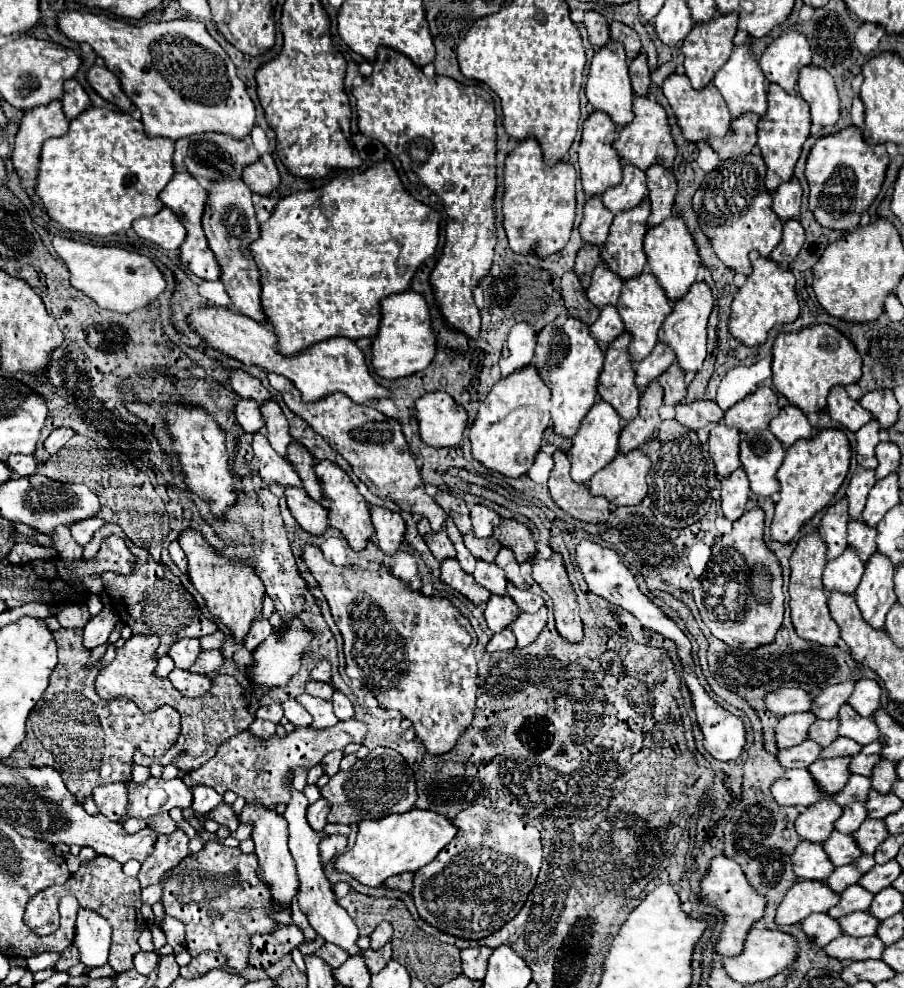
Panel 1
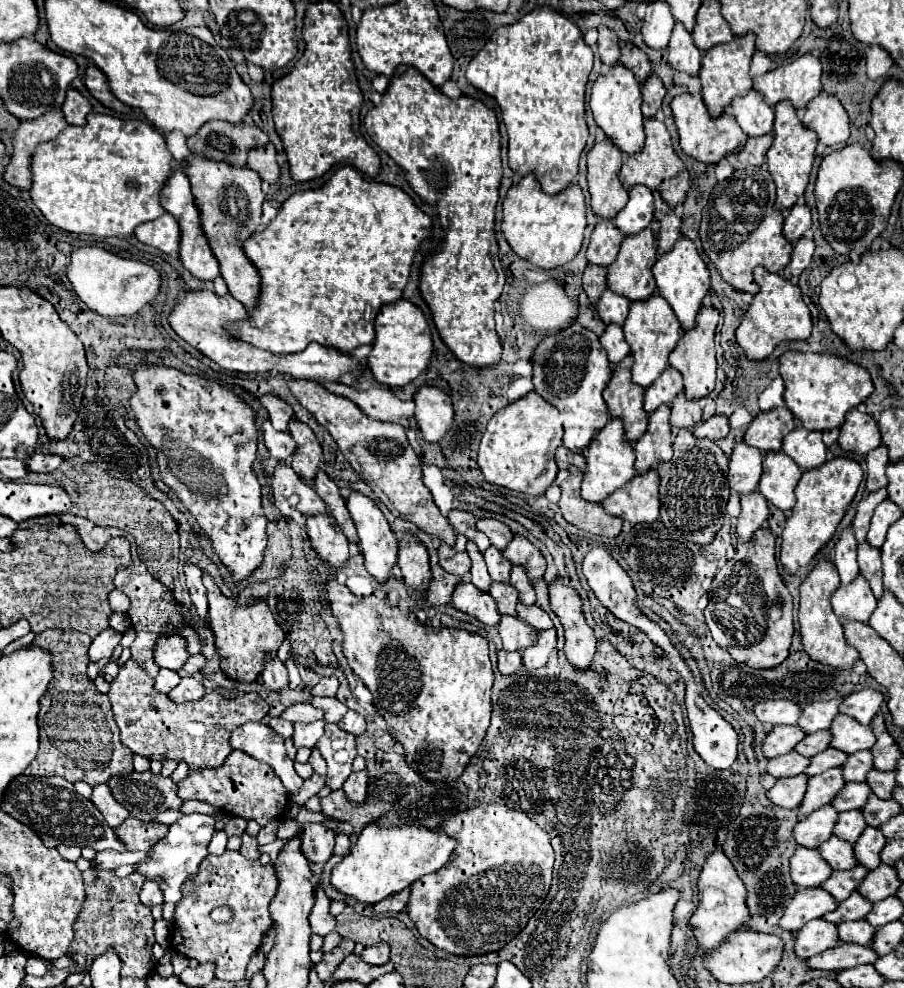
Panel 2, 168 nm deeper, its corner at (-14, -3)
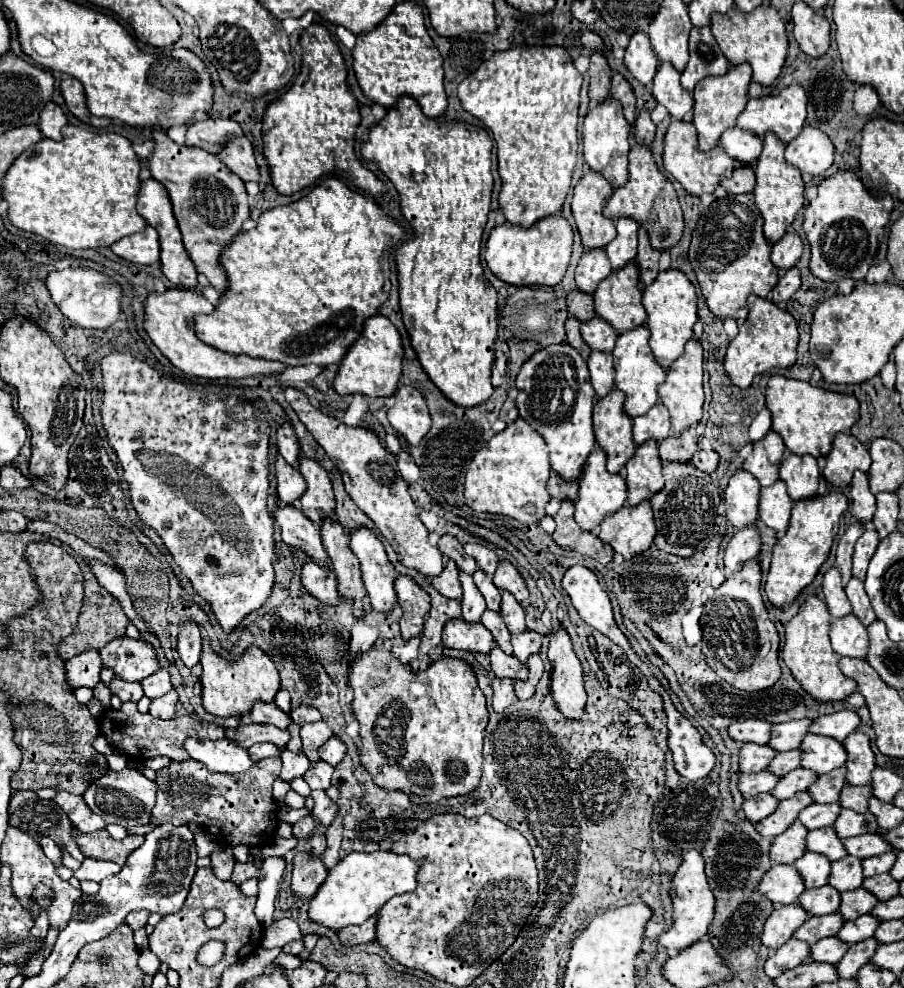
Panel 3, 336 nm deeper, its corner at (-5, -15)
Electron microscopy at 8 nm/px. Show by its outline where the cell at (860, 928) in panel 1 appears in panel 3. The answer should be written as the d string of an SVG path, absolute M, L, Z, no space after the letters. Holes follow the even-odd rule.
M826 937L812 945L812 959L820 963L836 965L846 951L848 951L848 943L842 943L842 939L838 937Z

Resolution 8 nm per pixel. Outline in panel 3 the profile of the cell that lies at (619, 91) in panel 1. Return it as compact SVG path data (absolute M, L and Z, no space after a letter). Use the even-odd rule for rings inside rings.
M608 97L606 101L594 105L584 119L584 127L582 127L584 161L590 165L590 169L602 173L612 183L612 187L622 187L628 179L628 153L630 153L628 135L630 135L630 129L632 129L630 123L624 119L622 105L614 97Z

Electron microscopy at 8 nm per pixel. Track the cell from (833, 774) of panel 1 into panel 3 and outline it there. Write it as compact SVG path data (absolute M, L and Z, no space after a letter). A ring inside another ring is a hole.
M800 791L798 795L790 797L790 799L784 799L780 803L780 807L766 819L758 821L758 831L766 837L766 839L774 839L776 835L784 833L800 815L800 811L808 805L812 805L814 801L810 799L810 793L808 791Z

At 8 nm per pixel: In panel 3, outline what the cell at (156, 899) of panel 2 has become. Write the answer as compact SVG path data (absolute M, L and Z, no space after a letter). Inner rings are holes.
M132 911L132 913L126 917L126 923L136 931L136 929L140 929L140 927L146 925L148 917L150 917L150 911Z

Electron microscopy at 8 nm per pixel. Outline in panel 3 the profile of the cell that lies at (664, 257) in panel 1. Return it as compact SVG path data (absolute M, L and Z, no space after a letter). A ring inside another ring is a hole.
M668 269L658 273L656 281L644 289L642 293L642 305L648 313L648 329L650 329L650 347L652 353L656 355L658 363L668 369L672 361L676 361L682 351L684 351L684 343L688 339L692 339L692 325L698 319L696 315L696 303L698 303L698 295L696 289L692 285L692 281L686 277L686 273L678 271L678 269Z

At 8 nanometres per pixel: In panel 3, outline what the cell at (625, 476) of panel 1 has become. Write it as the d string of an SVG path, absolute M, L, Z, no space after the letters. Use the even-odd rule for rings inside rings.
M640 503L638 507L620 507L614 515L608 515L600 523L598 537L612 545L614 551L622 553L624 559L646 551L656 535L656 525L652 519L650 503Z

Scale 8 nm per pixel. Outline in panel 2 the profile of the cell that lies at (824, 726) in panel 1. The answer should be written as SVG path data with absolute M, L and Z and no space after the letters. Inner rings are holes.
M823 729L823 731L817 731L817 733L811 733L811 735L805 735L805 739L801 739L797 745L795 745L795 751L799 755L807 755L807 757L813 757L817 755L819 751L825 751L829 747L829 731Z

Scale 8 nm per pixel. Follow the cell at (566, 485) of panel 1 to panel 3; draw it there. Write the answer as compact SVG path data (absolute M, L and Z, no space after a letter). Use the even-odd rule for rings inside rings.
M564 499L560 511L554 515L556 521L556 531L554 531L554 541L560 547L570 547L582 555L588 555L602 565L610 563L614 557L614 549L606 543L602 543L592 531L582 531L578 523L572 517L572 501Z

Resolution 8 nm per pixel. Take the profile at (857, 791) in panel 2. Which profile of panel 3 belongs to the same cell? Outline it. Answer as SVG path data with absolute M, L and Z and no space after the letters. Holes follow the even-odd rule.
M812 803L810 807L806 807L800 813L798 819L812 831L812 829L822 829L822 827L834 825L834 819L838 819L838 811L842 811L840 803L832 803L832 805Z

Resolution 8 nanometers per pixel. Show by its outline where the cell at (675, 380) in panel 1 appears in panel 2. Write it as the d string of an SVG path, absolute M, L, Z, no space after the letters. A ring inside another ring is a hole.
M683 393L679 395L679 399L675 399L675 403L671 403L671 429L679 431L679 429L693 429L697 427L703 419L701 419L703 411L699 407L699 401L689 401L683 399Z

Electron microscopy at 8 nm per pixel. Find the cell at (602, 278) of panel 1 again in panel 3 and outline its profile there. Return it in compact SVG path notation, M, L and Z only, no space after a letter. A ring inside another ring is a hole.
M598 315L592 317L590 321L582 323L580 333L582 333L584 341L590 345L590 349L598 349L598 351L612 351L616 337L618 337L614 333L614 327Z

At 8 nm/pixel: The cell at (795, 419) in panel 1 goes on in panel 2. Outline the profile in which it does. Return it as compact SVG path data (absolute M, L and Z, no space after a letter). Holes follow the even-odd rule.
M795 427L791 435L783 439L783 453L789 455L803 471L821 467L827 461L827 447L821 433L807 431L803 427Z

